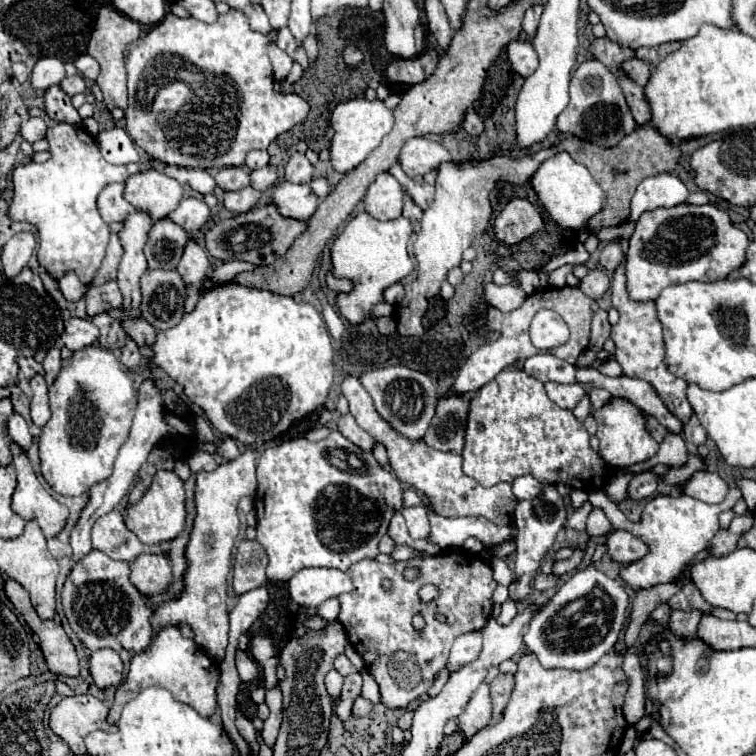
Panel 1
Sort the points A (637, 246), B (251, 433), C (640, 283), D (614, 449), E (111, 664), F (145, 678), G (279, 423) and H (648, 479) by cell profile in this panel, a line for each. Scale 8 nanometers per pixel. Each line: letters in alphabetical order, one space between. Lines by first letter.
A C
B G
D
E
F
H

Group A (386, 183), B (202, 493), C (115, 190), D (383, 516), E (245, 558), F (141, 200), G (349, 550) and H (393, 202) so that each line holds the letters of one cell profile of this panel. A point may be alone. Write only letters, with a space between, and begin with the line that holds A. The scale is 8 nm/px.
A H
B
C
D G
E
F

